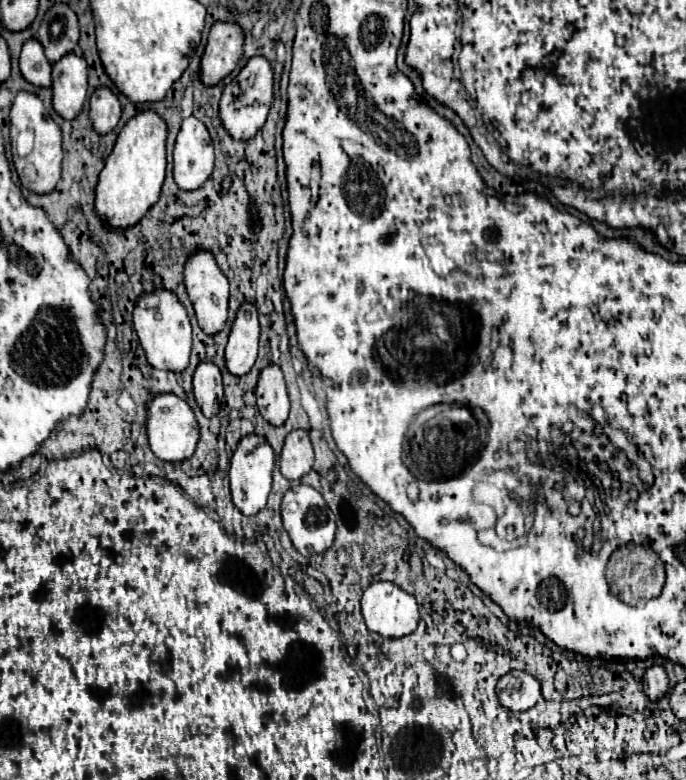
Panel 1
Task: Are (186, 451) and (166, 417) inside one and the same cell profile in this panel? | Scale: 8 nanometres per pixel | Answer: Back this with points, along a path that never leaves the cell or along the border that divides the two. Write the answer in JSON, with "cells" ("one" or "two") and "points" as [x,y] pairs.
{"cells":"one","points":[[180,435]]}

